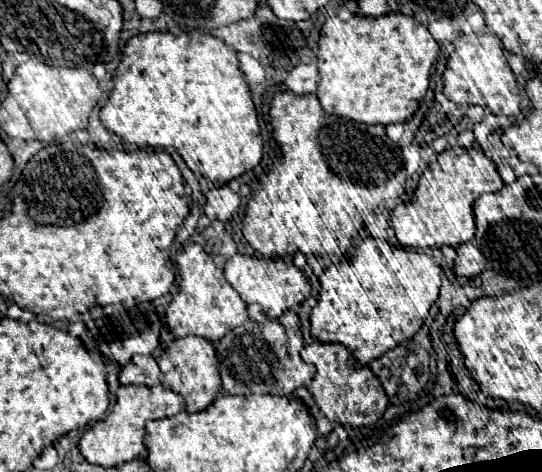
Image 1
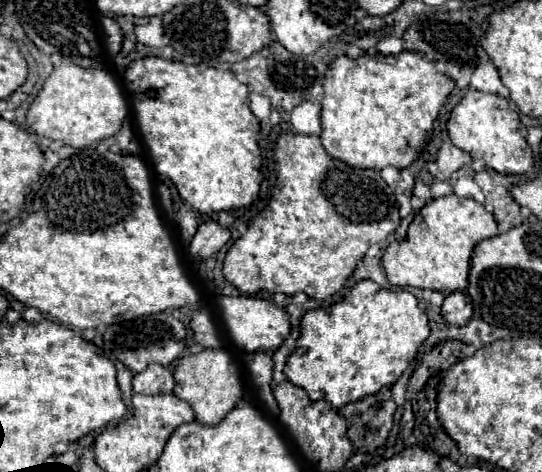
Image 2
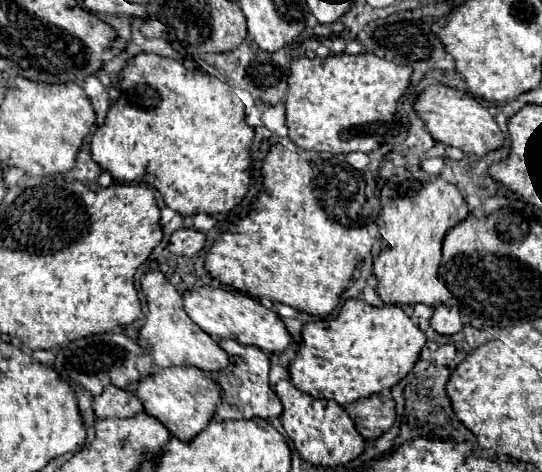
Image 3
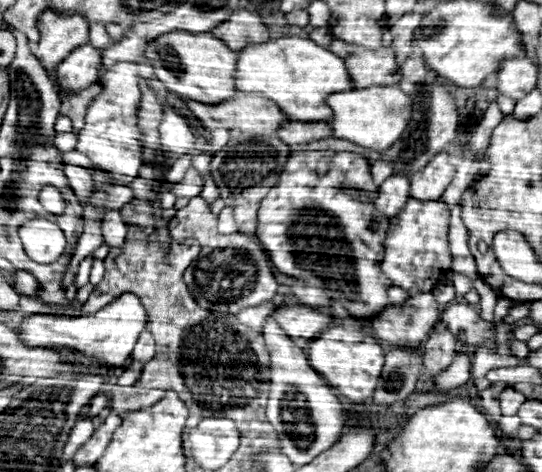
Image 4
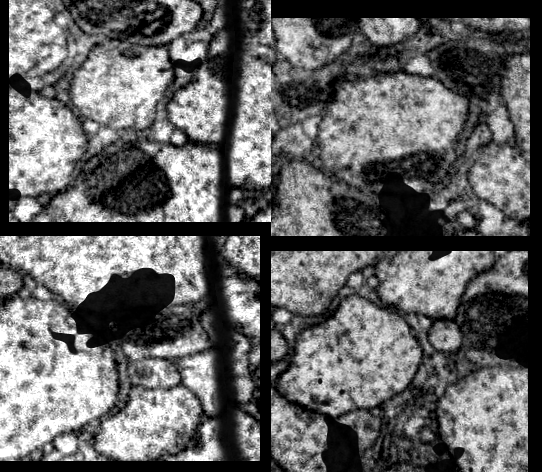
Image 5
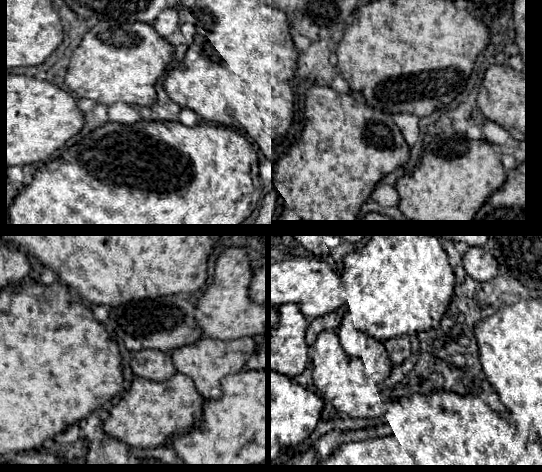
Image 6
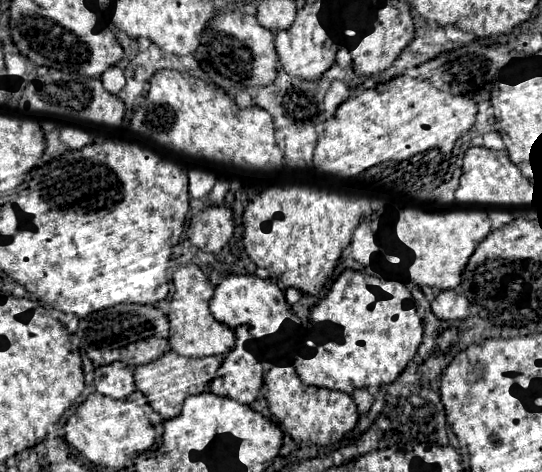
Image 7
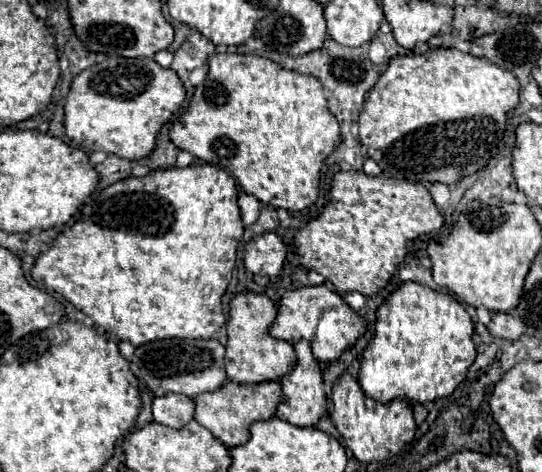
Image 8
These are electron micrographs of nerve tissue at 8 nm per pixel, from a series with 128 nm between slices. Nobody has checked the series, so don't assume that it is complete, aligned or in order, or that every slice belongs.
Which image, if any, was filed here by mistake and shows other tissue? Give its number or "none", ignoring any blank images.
4

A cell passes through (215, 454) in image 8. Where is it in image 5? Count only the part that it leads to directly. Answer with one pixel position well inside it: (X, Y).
(156, 423)

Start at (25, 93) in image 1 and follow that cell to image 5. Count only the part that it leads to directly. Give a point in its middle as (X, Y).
(121, 86)

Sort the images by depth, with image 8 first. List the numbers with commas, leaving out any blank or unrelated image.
8, 7, 6, 5, 3, 2, 1

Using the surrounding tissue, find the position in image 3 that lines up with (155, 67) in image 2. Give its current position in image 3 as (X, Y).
(142, 65)

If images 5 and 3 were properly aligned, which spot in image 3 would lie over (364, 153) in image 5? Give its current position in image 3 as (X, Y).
(334, 123)

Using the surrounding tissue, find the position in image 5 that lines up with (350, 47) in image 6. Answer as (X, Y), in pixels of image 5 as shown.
(339, 129)

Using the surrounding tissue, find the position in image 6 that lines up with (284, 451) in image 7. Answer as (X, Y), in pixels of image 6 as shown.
(329, 418)

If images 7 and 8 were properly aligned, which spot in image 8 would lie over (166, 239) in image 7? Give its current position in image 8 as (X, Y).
(214, 265)

